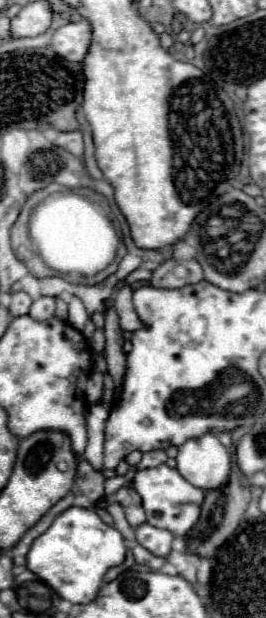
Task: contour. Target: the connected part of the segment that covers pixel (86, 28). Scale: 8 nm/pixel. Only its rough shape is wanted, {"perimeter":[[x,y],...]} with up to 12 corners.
{"perimeter":[[87,20],[61,26],[51,50],[83,62],[91,44]]}

